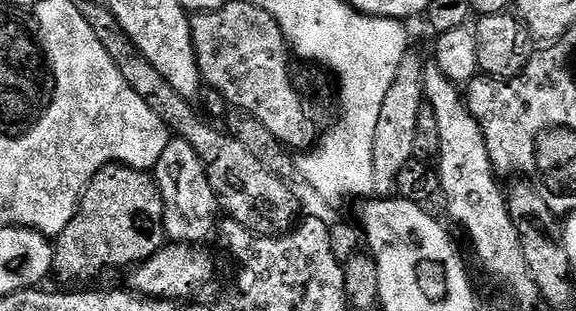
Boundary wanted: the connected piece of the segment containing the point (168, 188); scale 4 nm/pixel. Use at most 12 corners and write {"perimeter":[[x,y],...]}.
{"perimeter":[[171,137],[154,165],[166,237],[202,244],[220,222],[196,148]]}

